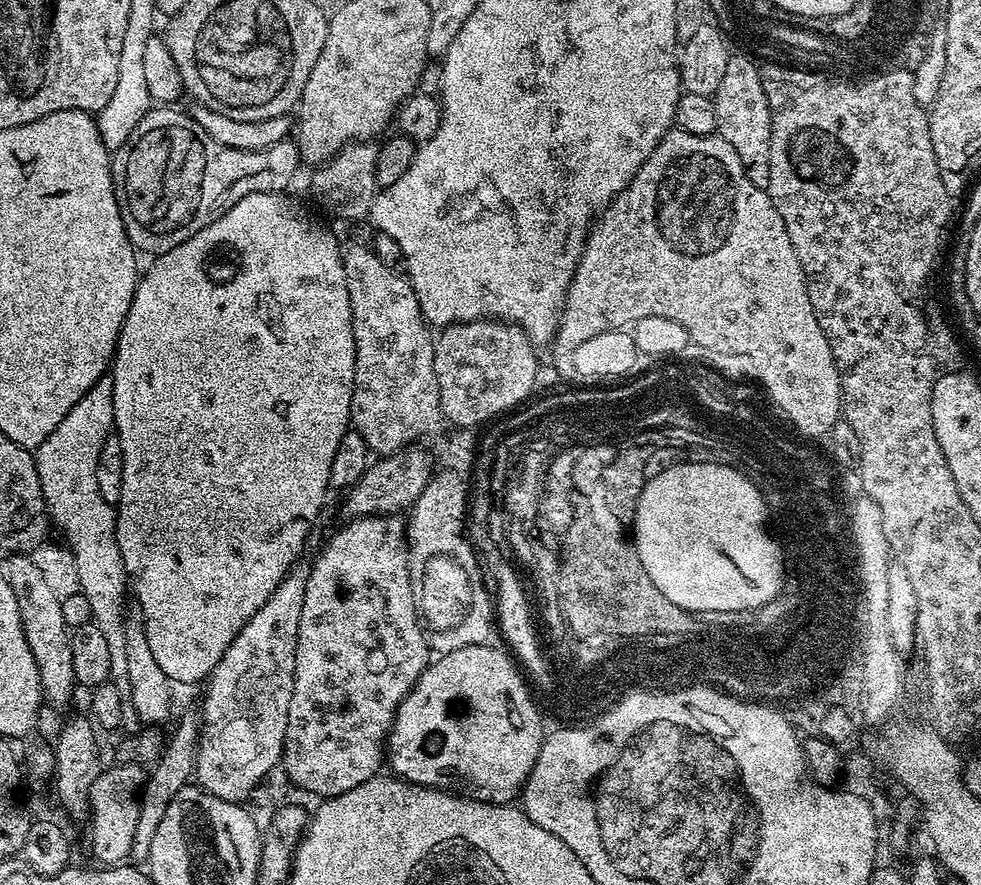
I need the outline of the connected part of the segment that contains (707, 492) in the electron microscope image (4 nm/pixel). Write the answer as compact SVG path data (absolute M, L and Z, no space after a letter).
M680 466L655 479L654 486L648 487L640 503L640 556L644 556L644 564L648 564L648 572L652 572L654 586L664 588L666 597L672 596L672 600L684 604L684 608L735 608L738 612L748 612L751 608L761 608L769 594L776 592L778 564L774 560L774 550L770 550L768 536L764 536L764 508L760 508L760 495L748 485L744 475L724 470L724 466Z

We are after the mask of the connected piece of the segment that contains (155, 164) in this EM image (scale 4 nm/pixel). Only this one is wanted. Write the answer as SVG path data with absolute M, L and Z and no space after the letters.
M172 106L153 107L142 122L134 126L134 134L130 134L130 138L111 153L112 185L116 187L116 201L124 229L133 248L141 253L159 254L174 250L174 246L186 242L186 238L198 234L198 230L226 214L226 210L246 198L246 194L284 192L296 176L296 167L302 164L300 149L291 139L266 150L230 150L230 146L214 142L214 138L210 138L210 134L206 134L206 130L202 130L187 111L176 110Z

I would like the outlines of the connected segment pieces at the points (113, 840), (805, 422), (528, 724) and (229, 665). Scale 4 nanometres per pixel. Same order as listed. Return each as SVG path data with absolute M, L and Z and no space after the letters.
M124 762L121 768L101 771L90 793L90 825L92 824L92 852L104 866L116 866L129 859L134 830L140 814L140 794L146 772L139 763Z
M673 127L672 131L662 138L662 142L658 142L650 158L642 162L632 181L595 217L592 227L588 229L588 238L584 241L584 253L580 256L568 293L564 296L564 306L560 309L560 326L556 330L554 341L556 356L564 362L571 361L575 350L588 338L603 332L627 329L638 320L651 316L676 316L676 320L684 320L684 324L688 324L688 328L696 332L696 340L704 340L704 344L712 344L712 348L724 348L724 352L752 352L752 360L756 360L756 368L760 368L760 376L764 376L762 388L763 391L768 391L767 399L783 413L797 433L800 431L804 436L827 437L837 420L841 419L844 392L840 389L840 371L836 368L830 342L822 326L818 326L802 262L798 262L798 254L794 254L794 242L790 242L790 234L786 234L786 226L767 191L754 186L754 182L746 178L742 162L738 162L738 154L734 154L734 146L730 146L730 142L726 142L718 134L699 136Z
M479 644L478 646L466 646L465 648L454 648L445 651L441 660L433 659L428 665L418 682L410 690L410 694L398 706L396 717L392 723L392 730L388 733L386 745L386 756L392 760L391 771L399 779L409 780L412 784L421 784L427 788L442 788L445 792L454 792L461 796L469 796L472 800L481 800L487 804L512 804L513 801L523 793L524 783L530 778L534 770L534 762L538 762L536 748L540 748L540 734L543 732L544 724L535 717L535 712L530 711L528 695L522 694L520 680L514 679L519 667L514 663L513 657L503 647L496 648L492 644Z
M301 554L290 566L290 570L284 575L284 580L270 594L270 598L266 598L266 602L258 610L258 614L254 614L254 618L250 618L250 622L246 622L246 626L242 626L242 630L234 638L234 642L230 642L230 646L226 650L226 654L222 654L222 658L218 662L218 666L214 666L211 676L206 681L208 690L204 694L204 708L200 712L200 745L196 748L196 774L195 783L204 791L214 794L223 800L235 800L237 802L247 801L247 796L255 790L260 784L260 779L271 770L272 767L281 763L284 755L284 739L286 738L286 722L290 714L290 698L294 694L294 658L296 657L296 647L298 646L298 626L302 618L302 602L306 602L306 582L310 578L310 570L312 569L313 557L308 554Z

